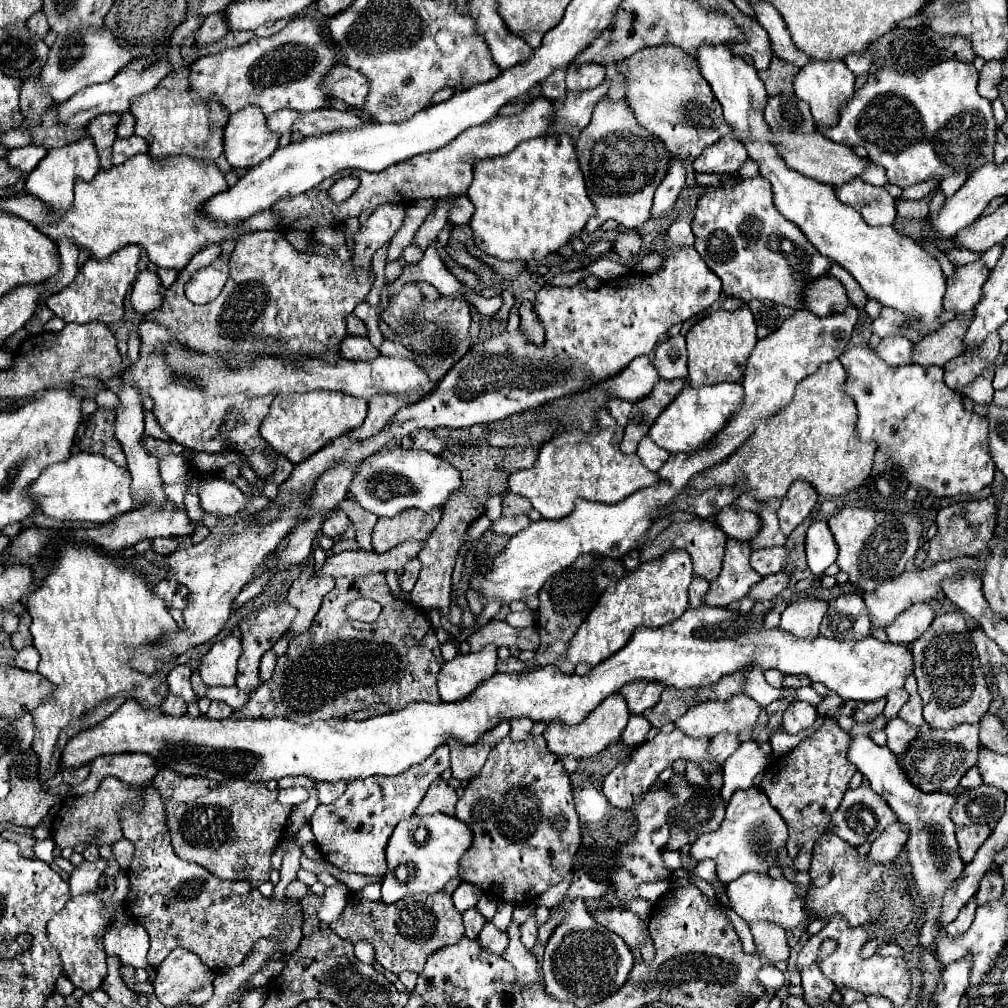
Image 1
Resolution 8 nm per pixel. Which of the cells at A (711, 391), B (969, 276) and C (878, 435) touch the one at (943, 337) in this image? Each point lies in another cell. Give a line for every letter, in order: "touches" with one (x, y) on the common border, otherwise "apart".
A: apart
B: touches (964, 313)
C: touches (927, 365)

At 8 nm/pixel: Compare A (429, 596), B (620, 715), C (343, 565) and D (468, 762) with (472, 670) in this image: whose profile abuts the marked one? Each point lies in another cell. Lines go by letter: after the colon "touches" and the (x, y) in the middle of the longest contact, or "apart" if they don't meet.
A: apart
B: apart
C: apart
D: apart

